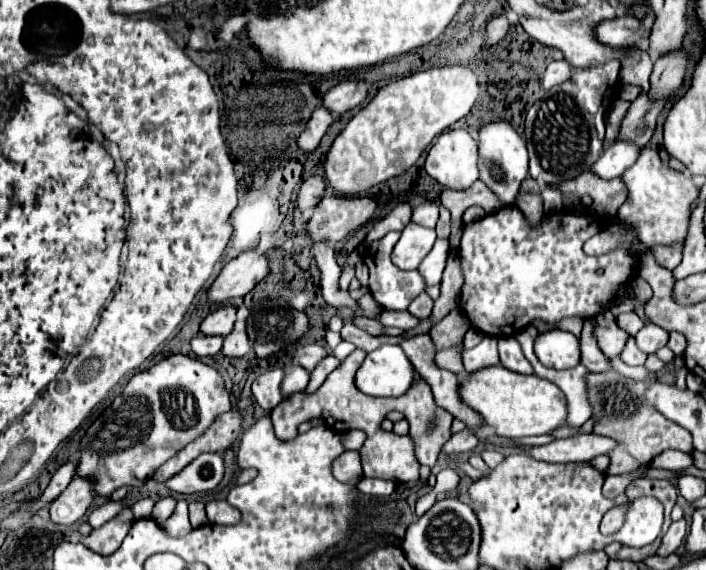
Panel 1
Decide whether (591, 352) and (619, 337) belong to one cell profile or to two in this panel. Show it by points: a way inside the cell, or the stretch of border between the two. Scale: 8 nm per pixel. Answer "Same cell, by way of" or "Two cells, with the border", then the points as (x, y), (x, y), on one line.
Two cells, with the border (595, 318), (595, 336), (598, 340), (598, 345), (600, 346), (600, 349), (611, 360)

